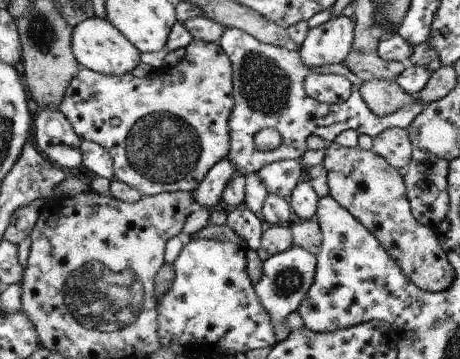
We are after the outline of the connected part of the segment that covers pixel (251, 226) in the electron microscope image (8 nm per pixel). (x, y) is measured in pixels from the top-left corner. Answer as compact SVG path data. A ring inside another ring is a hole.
M248 208L228 210L226 218L228 225L241 239L247 243L246 248L256 251L261 246L262 225L260 219Z

